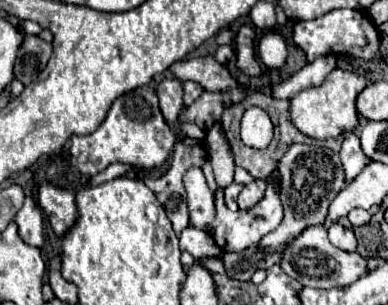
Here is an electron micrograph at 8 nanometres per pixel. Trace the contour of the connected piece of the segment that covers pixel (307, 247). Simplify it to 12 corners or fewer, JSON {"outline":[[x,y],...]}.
{"outline":[[307,227],[281,267],[301,285],[347,287],[367,273],[359,253],[335,249]]}

